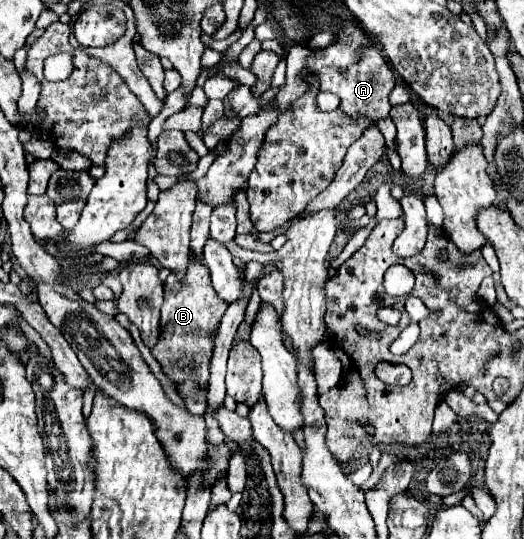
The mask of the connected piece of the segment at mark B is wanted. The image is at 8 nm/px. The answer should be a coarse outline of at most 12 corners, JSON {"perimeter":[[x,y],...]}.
{"perimeter":[[195,257],[169,275],[151,351],[169,379],[207,385],[225,301]]}

